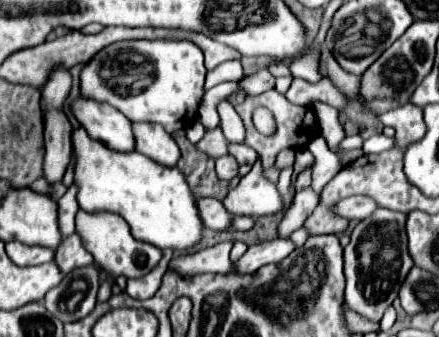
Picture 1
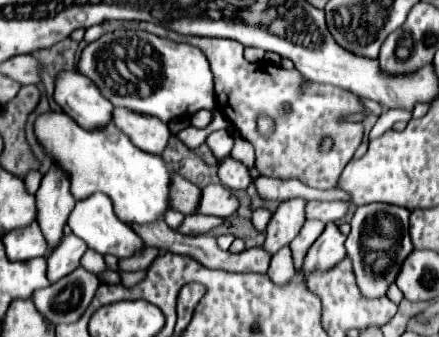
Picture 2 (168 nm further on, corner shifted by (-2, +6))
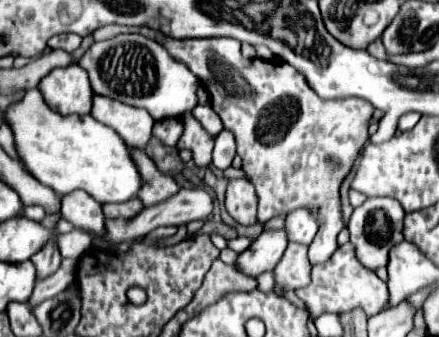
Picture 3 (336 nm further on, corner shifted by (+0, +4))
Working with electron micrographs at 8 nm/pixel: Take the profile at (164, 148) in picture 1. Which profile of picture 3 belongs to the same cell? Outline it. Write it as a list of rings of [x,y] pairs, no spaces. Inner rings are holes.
[[[93,94],[91,116],[101,124],[113,128],[129,148],[145,148],[155,124],[145,110],[99,94]]]

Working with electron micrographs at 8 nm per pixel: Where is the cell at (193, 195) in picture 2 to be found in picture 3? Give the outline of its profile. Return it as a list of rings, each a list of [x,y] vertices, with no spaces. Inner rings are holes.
[[[141,148],[129,150],[129,152],[131,152],[131,158],[135,160],[135,166],[139,168],[139,174],[143,176],[143,188],[139,190],[139,196],[137,196],[143,202],[143,206],[159,204],[179,192],[179,186],[175,184],[175,180],[167,174],[161,174],[155,168],[153,160]]]

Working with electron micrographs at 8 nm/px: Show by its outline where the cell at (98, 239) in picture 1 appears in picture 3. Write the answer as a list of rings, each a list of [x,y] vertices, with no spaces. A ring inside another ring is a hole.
[[[75,190],[69,196],[61,198],[63,218],[69,220],[77,230],[87,232],[91,236],[105,234],[105,216],[101,204],[95,202],[87,192]]]

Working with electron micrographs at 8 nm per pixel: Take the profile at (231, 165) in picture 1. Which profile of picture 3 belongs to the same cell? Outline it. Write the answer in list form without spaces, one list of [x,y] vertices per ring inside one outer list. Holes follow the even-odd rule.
[[[229,180],[225,210],[241,226],[253,226],[257,222],[257,194],[249,180]]]

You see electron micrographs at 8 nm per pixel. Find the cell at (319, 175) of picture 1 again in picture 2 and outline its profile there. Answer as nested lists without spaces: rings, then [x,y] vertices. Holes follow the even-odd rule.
[[[313,200],[307,204],[307,218],[317,218],[323,222],[337,222],[349,210],[347,200],[333,200],[333,202],[319,202]]]

